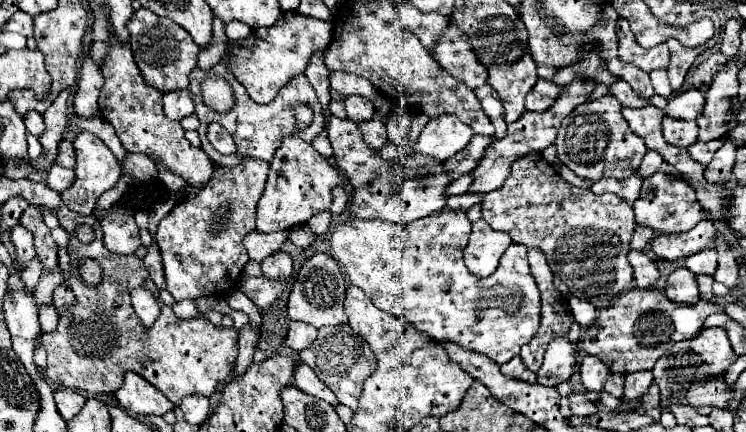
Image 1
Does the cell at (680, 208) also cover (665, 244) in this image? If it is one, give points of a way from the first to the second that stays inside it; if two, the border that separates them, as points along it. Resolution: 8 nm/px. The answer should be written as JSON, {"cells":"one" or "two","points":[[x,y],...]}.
{"cells":"two","points":[[655,234],[683,233],[696,227],[696,225],[700,223],[700,221],[710,219]]}

